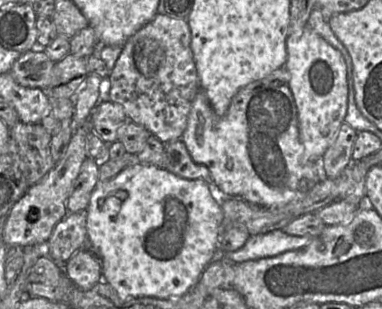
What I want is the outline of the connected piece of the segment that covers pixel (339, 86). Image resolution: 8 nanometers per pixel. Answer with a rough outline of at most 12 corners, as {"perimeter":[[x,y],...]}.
{"perimeter":[[308,26],[286,40],[304,154],[320,160],[344,123],[343,55]]}

